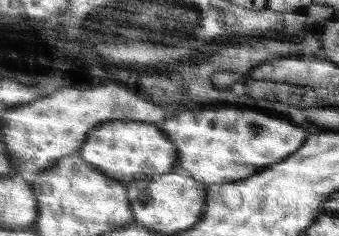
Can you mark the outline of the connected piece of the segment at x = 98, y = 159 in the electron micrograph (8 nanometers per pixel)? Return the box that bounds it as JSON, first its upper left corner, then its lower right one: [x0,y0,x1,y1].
[77,120,179,184]

